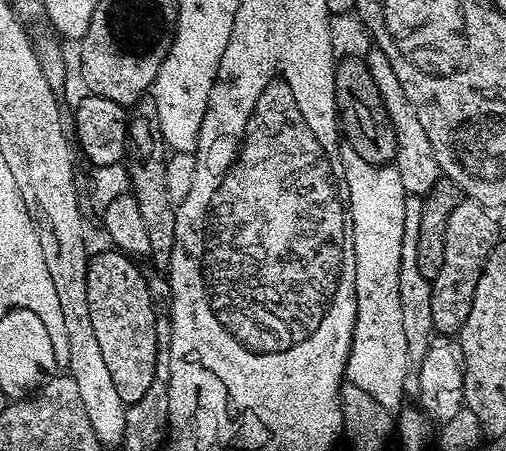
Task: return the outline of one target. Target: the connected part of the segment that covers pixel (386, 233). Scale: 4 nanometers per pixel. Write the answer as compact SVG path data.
M342 141L339 146L339 161L349 193L349 225L353 236L355 256L355 296L357 297L357 315L353 329L353 343L349 359L345 365L345 378L370 403L378 402L385 410L396 411L406 397L403 382L407 376L407 339L403 332L403 315L400 308L399 272L400 256L403 255L404 200L406 198L403 180L399 180L396 165L376 166L359 156L351 144Z

